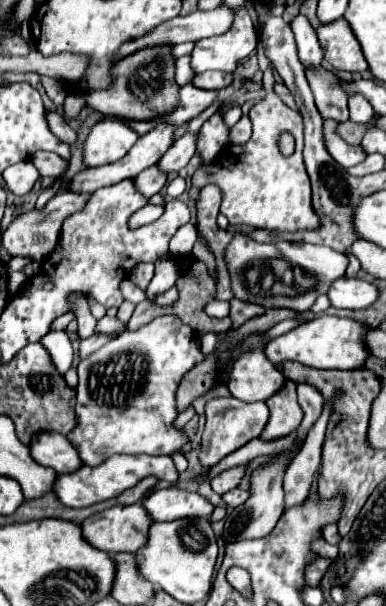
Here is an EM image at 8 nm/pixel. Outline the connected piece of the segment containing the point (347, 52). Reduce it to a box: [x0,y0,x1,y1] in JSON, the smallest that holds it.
[317,19,367,73]

